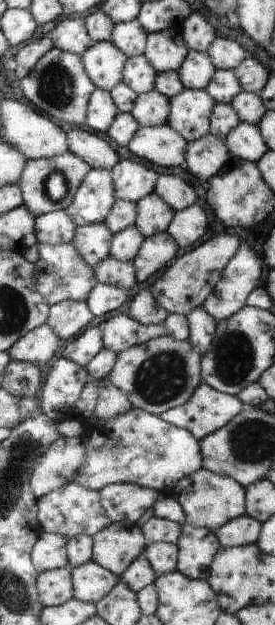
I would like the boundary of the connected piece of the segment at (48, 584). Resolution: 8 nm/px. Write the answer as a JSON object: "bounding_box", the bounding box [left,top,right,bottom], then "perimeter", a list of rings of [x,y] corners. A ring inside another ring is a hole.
{"bounding_box":[39,567,76,607],"perimeter":[[[70,567],[50,570],[39,580],[41,600],[46,607],[61,606],[76,598],[75,581]]]}

